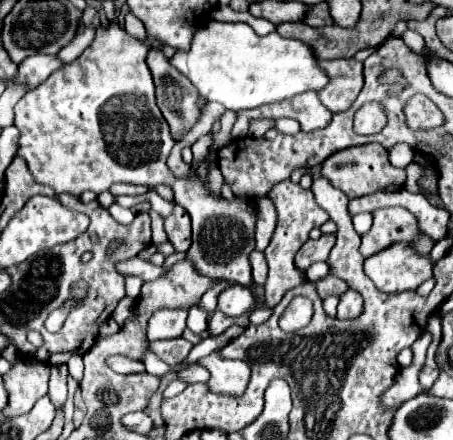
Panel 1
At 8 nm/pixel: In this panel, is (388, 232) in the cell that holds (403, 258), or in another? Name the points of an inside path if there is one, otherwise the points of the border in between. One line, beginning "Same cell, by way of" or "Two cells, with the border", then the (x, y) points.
Two cells, with the border (364, 259), (369, 259), (371, 256), (377, 255), (377, 252), (385, 251), (396, 243), (407, 243), (418, 255), (429, 255)

